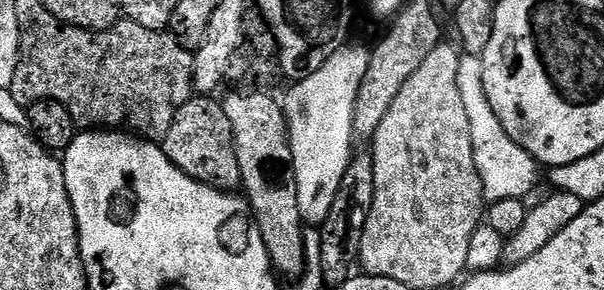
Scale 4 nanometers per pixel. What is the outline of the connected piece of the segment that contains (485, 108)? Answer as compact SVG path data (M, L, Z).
M470 54L463 57L458 83L460 100L464 100L464 112L468 116L468 128L472 128L472 152L476 156L476 168L480 172L486 202L521 198L530 210L544 204L544 200L552 192L551 187L538 186L534 190L534 185L538 182L540 163L523 146L516 144L512 136L508 136L504 124L500 124L496 112L492 110L492 104L488 102L484 90L484 68L481 57Z

